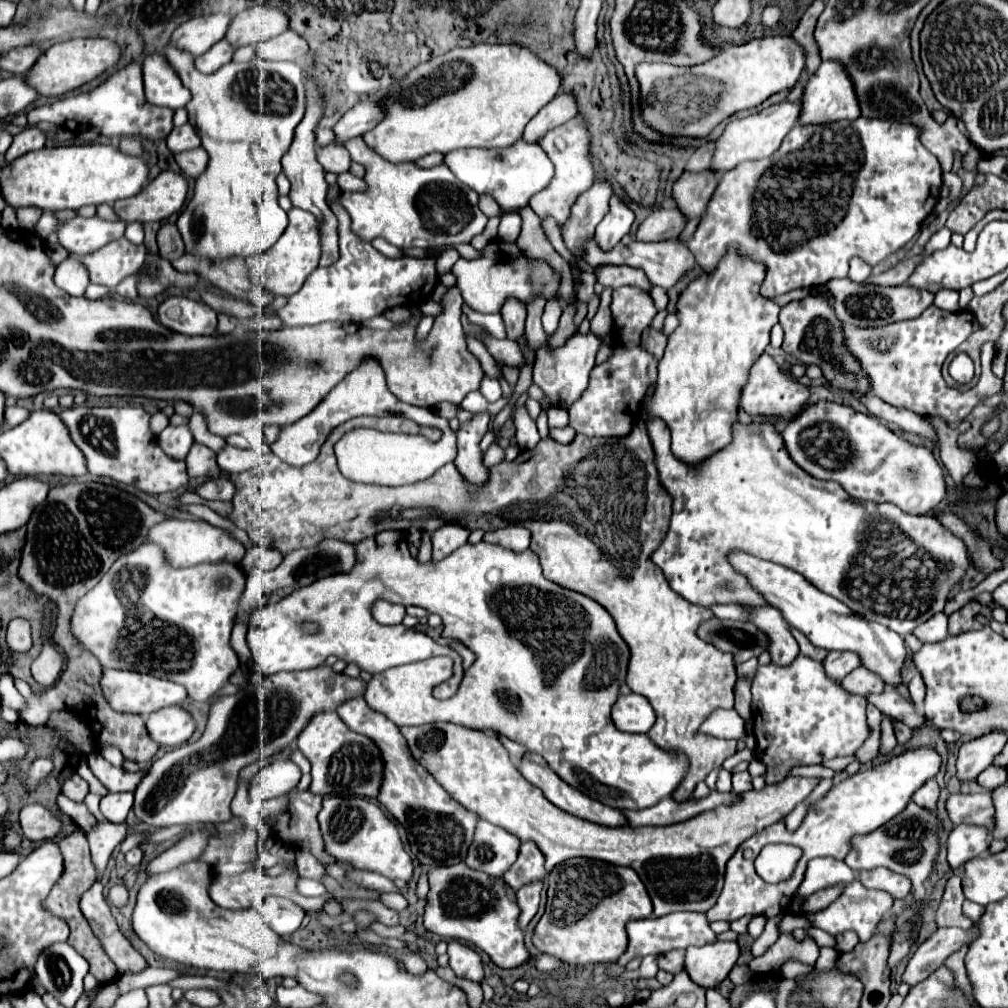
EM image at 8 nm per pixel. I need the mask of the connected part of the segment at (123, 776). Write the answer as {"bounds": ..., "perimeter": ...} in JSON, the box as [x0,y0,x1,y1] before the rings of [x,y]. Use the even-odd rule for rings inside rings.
{"bounds":[93,751,143,791],"perimeter":[[[93,751],[93,775],[109,789],[109,791],[135,791],[139,785],[143,771],[127,773],[123,769],[113,767],[109,761],[105,761],[97,751]]]}

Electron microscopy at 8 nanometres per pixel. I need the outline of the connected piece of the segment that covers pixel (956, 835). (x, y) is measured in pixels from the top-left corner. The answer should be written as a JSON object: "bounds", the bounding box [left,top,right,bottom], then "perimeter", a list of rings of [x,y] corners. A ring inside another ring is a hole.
{"bounds":[947,825,989,869],"perimeter":[[[957,825],[947,839],[947,861],[953,869],[989,851],[989,829],[979,825]]]}

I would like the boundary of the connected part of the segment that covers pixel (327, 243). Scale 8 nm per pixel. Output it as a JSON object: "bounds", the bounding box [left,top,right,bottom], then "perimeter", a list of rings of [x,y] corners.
{"bounds":[283,79,339,267],"perimeter":[[[305,79],[305,85],[307,85],[307,111],[305,111],[305,117],[303,121],[297,125],[295,129],[295,139],[287,151],[287,155],[283,157],[283,173],[289,177],[291,181],[291,201],[295,207],[303,209],[303,211],[309,211],[315,215],[315,219],[319,221],[319,235],[321,235],[321,261],[319,261],[319,267],[325,267],[333,261],[337,261],[339,257],[339,245],[337,245],[337,217],[333,215],[333,211],[329,209],[327,205],[327,181],[325,181],[325,169],[321,169],[317,157],[315,157],[315,125],[321,117],[321,107],[319,107],[319,89],[317,85],[311,81],[311,79]]]}

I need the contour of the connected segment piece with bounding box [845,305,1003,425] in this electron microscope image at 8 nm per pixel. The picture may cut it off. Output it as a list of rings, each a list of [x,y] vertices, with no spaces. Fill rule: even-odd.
[[[931,305],[917,319],[899,321],[883,329],[855,329],[851,325],[845,325],[845,335],[849,351],[869,373],[873,381],[873,391],[879,399],[923,417],[939,417],[949,425],[961,423],[977,403],[995,393],[1001,393],[1003,387],[1003,381],[995,377],[992,371],[994,342],[987,342],[982,346],[981,377],[975,387],[959,391],[943,381],[941,365],[945,357],[973,333],[973,321],[975,317],[969,311],[949,313]]]

